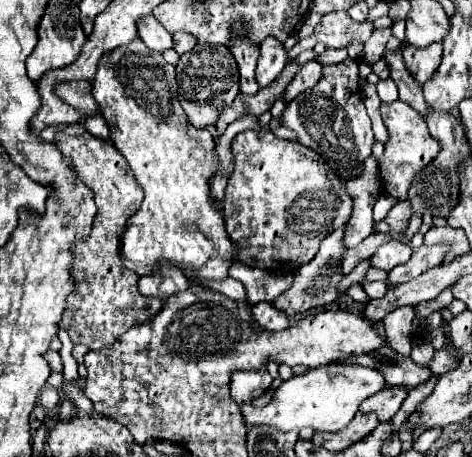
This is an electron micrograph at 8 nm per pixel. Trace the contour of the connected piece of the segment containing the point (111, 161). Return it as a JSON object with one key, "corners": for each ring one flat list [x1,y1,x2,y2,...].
{"corners":[[57,132,55,146,71,160,71,170,77,174,79,182,91,188,97,204,91,234,87,240,77,240,71,246,71,254,75,256,71,262,73,292,67,298,67,308,61,316,59,328,67,330,73,344,87,344,91,350,101,350,111,346,131,326,149,320,163,306,161,300,145,298,137,292,137,274,125,268,121,258,121,234,125,232,127,220,139,210,143,190,111,142,101,140,89,132,79,136]]}

